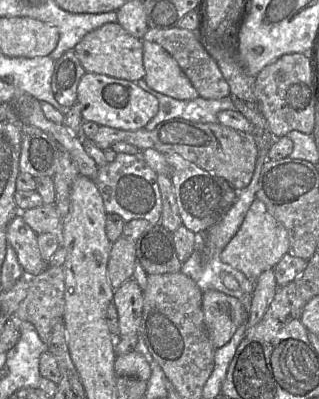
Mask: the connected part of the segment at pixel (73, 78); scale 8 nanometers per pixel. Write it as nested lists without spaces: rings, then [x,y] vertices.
[[[74,50],[66,51],[55,61],[51,87],[60,105],[71,107],[77,101],[77,87],[85,72]]]

